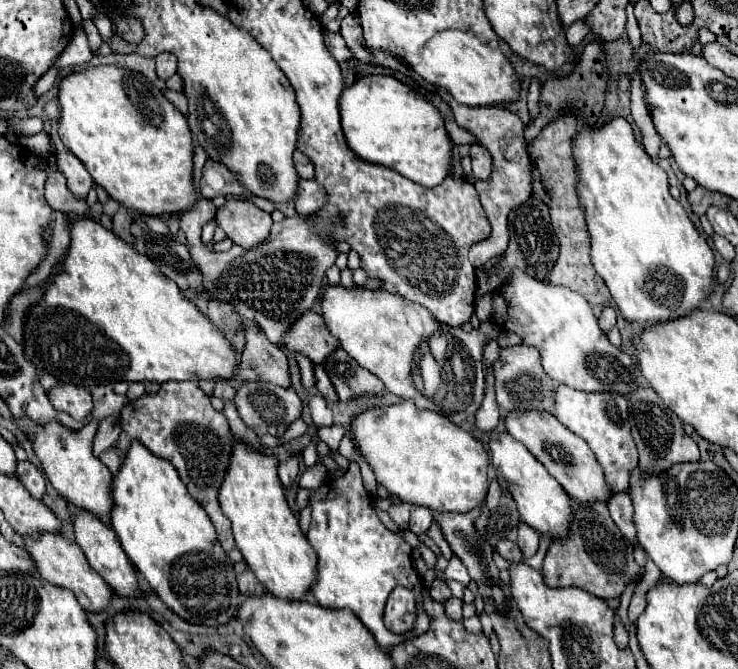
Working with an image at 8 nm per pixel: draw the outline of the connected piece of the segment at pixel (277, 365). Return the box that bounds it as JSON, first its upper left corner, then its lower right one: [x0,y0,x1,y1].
[237,327,291,387]

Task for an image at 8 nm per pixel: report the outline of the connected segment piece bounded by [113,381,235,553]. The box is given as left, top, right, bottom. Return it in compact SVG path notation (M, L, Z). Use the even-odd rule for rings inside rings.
M169 381L161 385L157 395L143 395L137 401L127 401L121 409L119 425L121 435L113 449L117 449L123 457L131 441L137 439L153 455L169 459L175 465L191 497L205 507L217 529L219 543L229 553L235 547L235 541L231 533L231 523L219 507L219 487L227 473L235 439L225 415L211 407L209 397L199 389L195 381Z

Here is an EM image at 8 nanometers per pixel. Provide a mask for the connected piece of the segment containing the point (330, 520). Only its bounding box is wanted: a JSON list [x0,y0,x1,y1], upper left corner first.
[297,463,425,651]

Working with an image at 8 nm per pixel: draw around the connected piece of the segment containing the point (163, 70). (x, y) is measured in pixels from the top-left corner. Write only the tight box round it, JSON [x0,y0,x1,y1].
[157,53,177,79]

